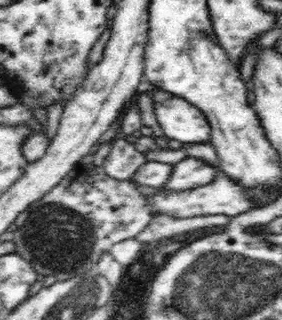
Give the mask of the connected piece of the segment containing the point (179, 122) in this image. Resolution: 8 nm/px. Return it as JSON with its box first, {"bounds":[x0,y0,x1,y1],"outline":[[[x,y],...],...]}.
{"bounds":[137,79,210,144],"outline":[[[142,79],[137,87],[137,95],[152,92],[156,119],[168,139],[180,143],[199,144],[210,139],[210,124],[202,110],[188,103],[184,98],[156,88],[148,80]]]}

